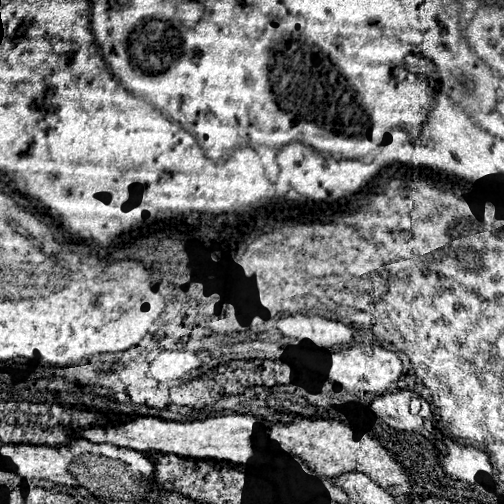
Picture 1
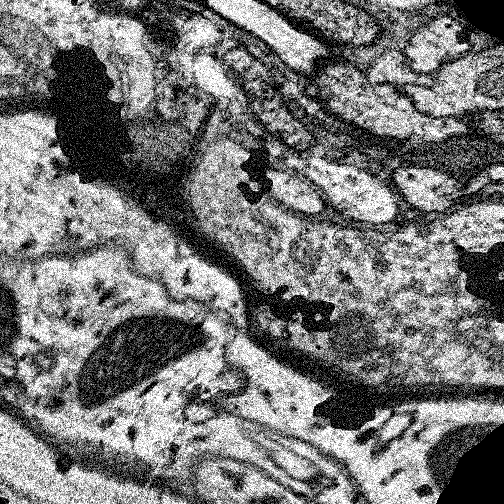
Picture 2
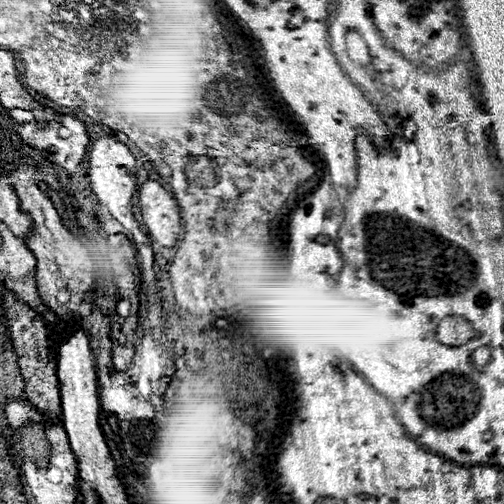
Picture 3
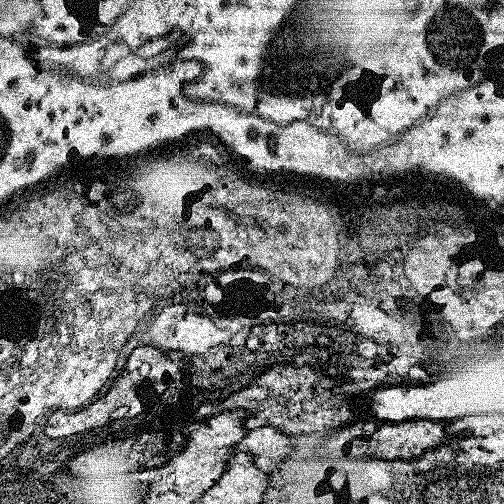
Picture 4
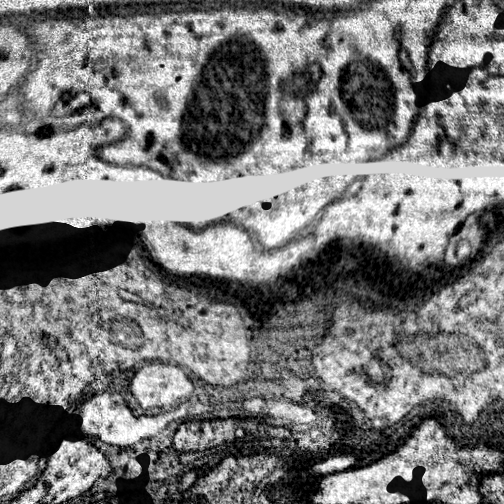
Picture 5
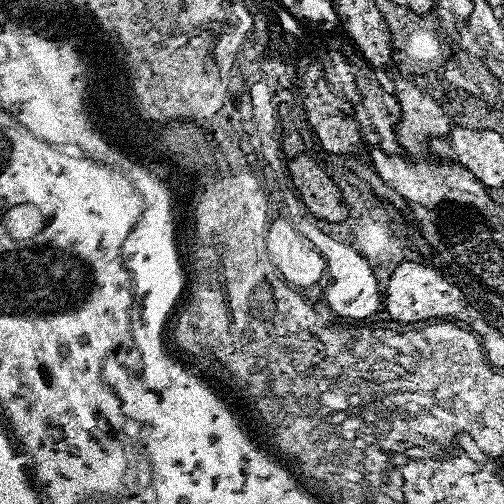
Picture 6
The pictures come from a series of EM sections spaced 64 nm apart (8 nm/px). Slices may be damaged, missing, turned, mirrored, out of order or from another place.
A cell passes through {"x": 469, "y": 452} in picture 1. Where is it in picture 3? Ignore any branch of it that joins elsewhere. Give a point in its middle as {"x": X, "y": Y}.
{"x": 0, "y": 65}

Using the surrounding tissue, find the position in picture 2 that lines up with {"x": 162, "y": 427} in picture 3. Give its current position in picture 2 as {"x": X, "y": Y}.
{"x": 161, "y": 59}

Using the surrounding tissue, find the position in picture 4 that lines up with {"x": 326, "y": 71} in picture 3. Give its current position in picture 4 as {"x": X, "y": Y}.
{"x": 116, "y": 99}

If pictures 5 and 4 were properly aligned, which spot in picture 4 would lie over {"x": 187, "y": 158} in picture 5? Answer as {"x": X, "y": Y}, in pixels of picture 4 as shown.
{"x": 272, "y": 94}

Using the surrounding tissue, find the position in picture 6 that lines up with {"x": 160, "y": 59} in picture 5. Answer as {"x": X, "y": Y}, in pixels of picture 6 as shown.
{"x": 32, "y": 367}

